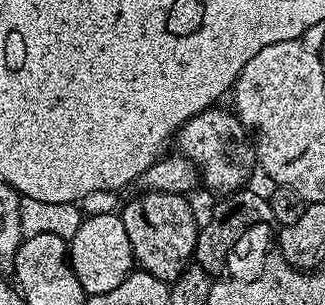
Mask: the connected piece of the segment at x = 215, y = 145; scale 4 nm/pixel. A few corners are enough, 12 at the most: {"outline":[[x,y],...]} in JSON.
{"outline":[[222,106],[196,114],[177,151],[217,194],[255,171],[248,128]]}

